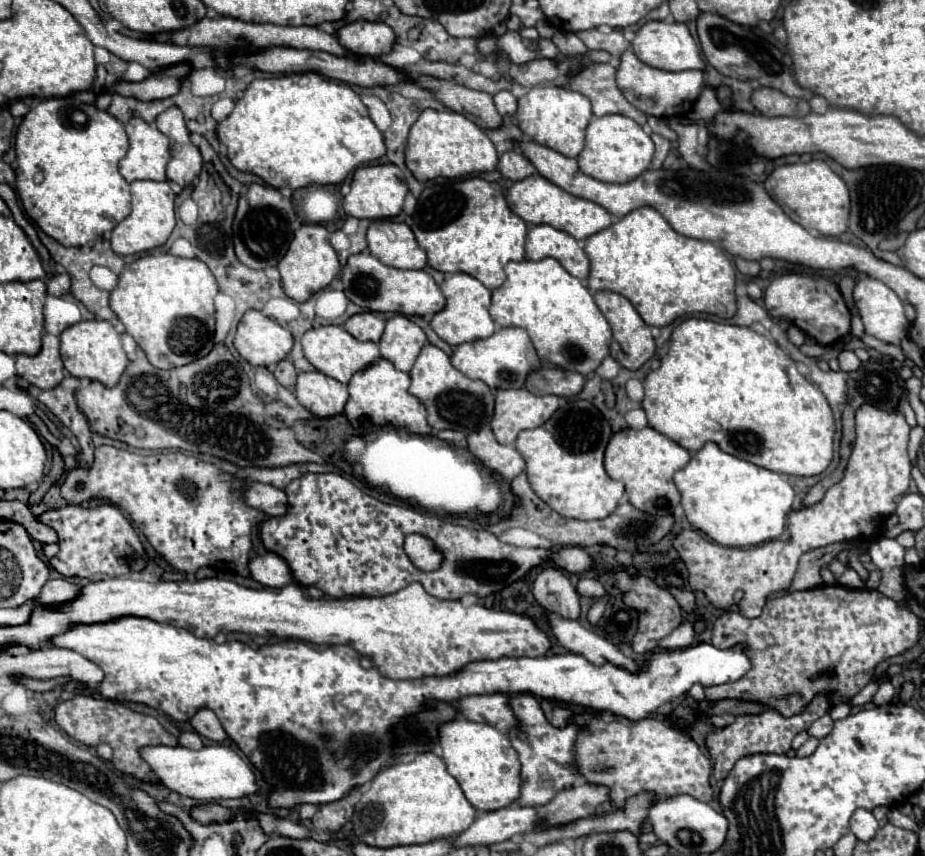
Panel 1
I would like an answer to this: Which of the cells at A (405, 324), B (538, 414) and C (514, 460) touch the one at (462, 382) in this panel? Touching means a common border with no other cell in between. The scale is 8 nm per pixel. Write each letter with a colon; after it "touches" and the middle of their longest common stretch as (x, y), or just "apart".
A: touches (417, 356)
B: touches (494, 408)
C: touches (477, 430)

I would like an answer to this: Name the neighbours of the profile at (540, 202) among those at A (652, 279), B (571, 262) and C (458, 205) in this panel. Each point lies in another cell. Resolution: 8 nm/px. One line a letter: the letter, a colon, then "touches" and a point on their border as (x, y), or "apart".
A: touches (597, 232)
B: touches (558, 229)
C: touches (514, 212)

